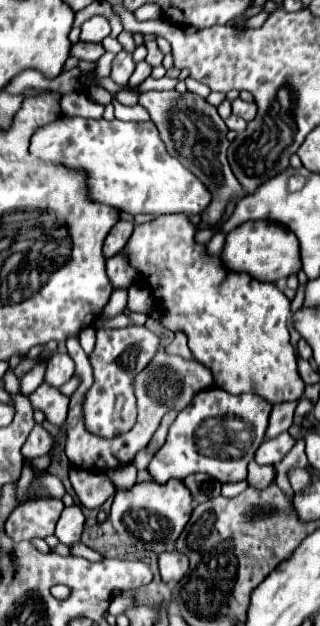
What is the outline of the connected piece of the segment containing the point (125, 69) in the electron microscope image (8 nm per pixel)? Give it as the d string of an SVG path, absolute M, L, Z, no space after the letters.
M127 51L117 53L117 57L115 57L115 61L113 61L111 79L113 79L117 85L127 85L127 83L129 83L129 77L133 75L133 71L135 71L133 55L127 53Z

